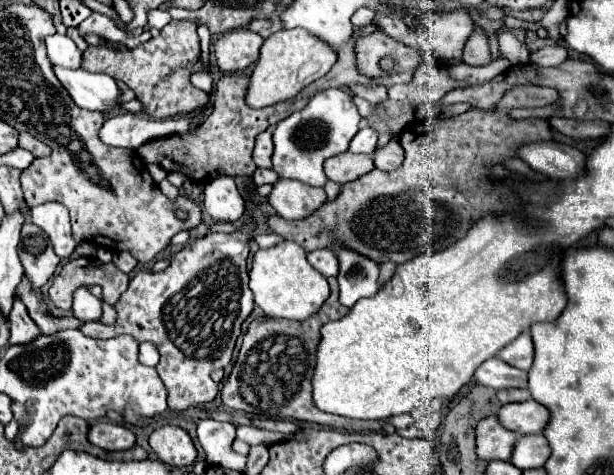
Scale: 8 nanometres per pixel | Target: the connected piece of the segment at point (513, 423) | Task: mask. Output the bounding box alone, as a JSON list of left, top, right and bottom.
[497,400,549,434]

